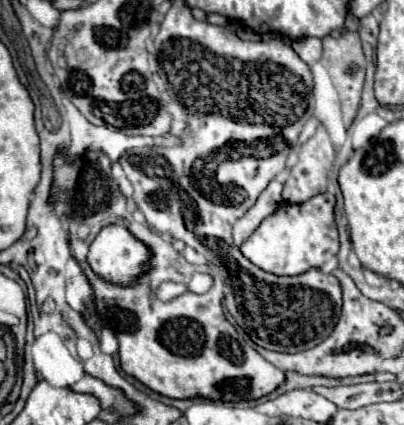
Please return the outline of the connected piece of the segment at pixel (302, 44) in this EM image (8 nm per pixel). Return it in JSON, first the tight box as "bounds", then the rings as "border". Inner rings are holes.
{"bounds":[292,37,322,65],"border":[[[304,37],[304,39],[296,39],[292,43],[292,49],[298,53],[298,57],[308,63],[314,65],[320,57],[322,57],[322,41],[318,37]]]}

